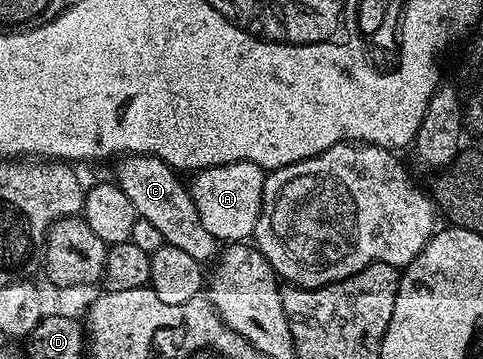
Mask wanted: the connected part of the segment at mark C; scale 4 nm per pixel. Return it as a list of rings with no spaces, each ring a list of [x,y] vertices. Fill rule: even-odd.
[[[130,154],[121,157],[116,164],[114,181],[122,188],[122,192],[126,192],[130,204],[134,204],[137,218],[150,220],[150,224],[162,232],[167,245],[187,252],[201,264],[211,263],[217,257],[216,238],[210,236],[210,231],[202,224],[202,216],[198,216],[192,191],[185,183],[184,186],[180,183],[181,175],[177,171],[166,165],[161,158],[149,154]]]

